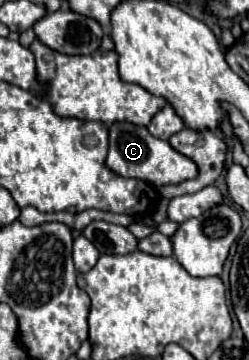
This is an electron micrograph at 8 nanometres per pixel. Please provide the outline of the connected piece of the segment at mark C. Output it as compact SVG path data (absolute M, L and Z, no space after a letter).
M116 122L110 126L110 150L106 166L122 178L140 178L154 186L180 184L198 176L198 166L188 156L176 152L166 140L154 138L144 126L134 126L130 122Z

